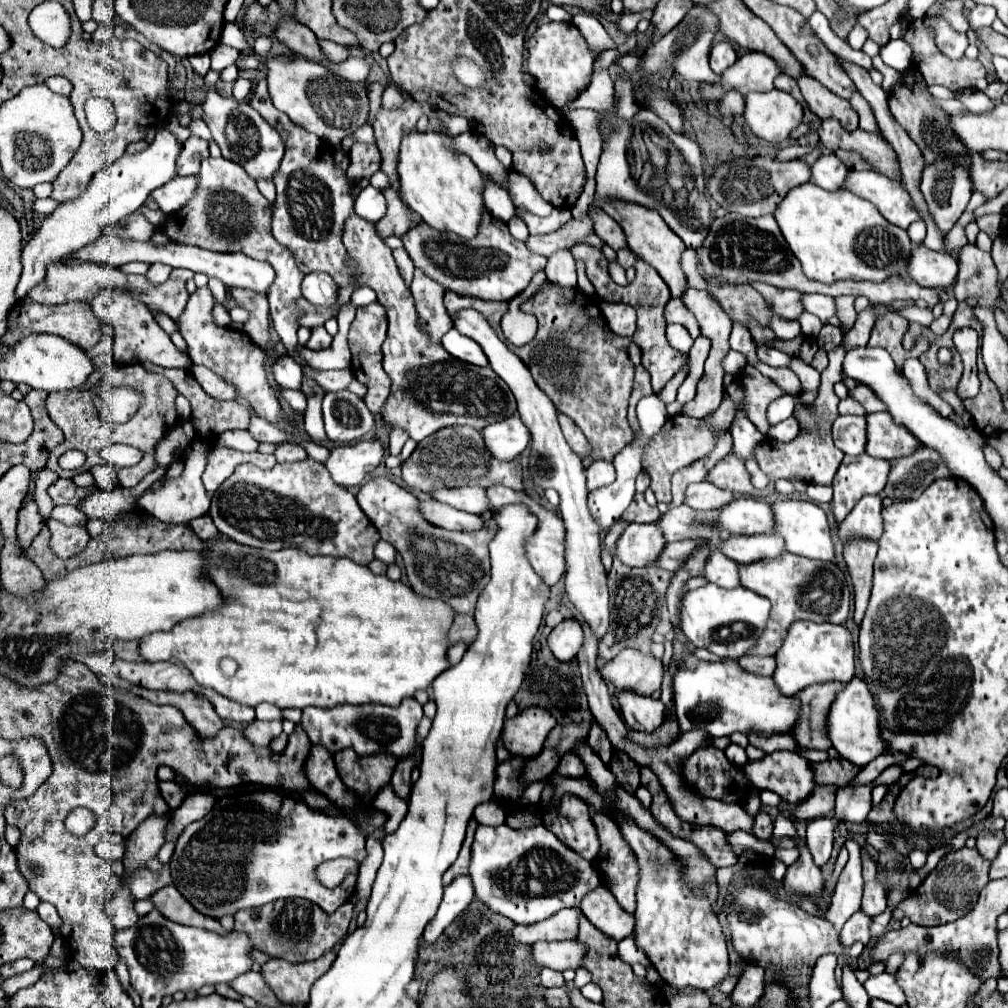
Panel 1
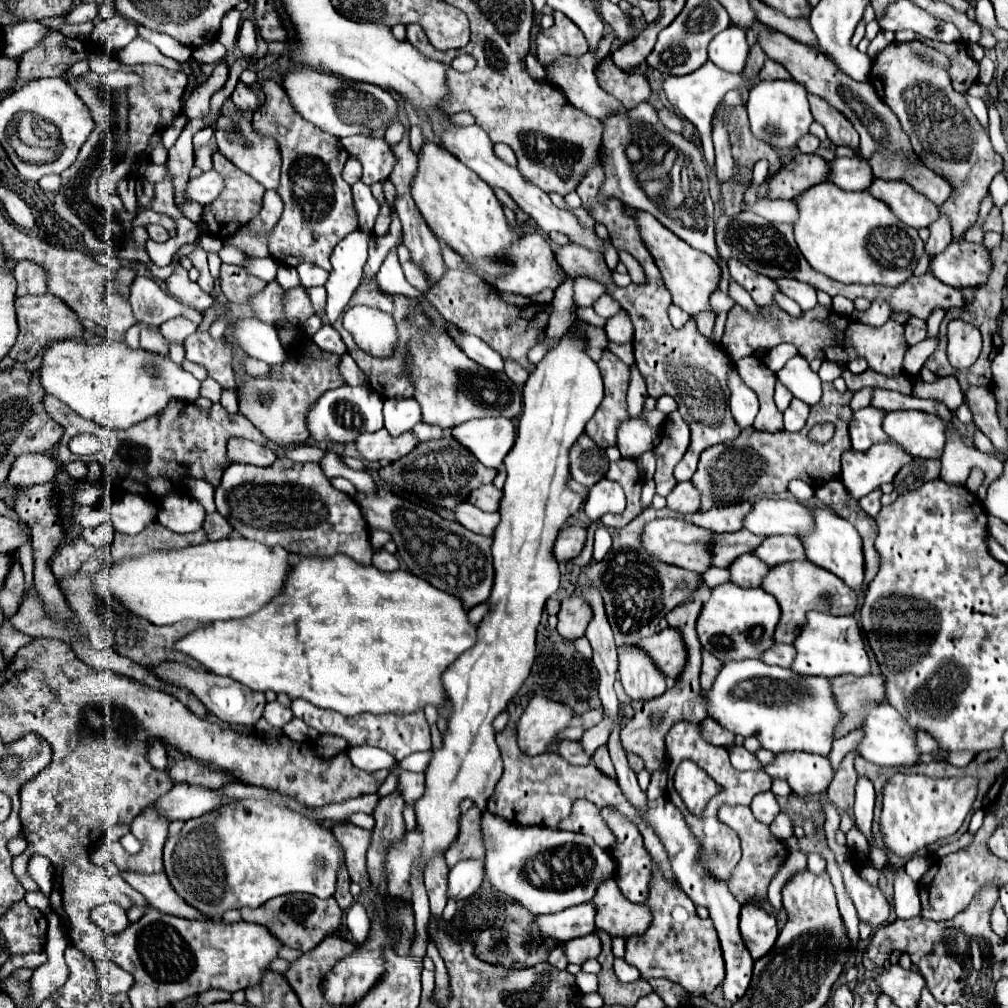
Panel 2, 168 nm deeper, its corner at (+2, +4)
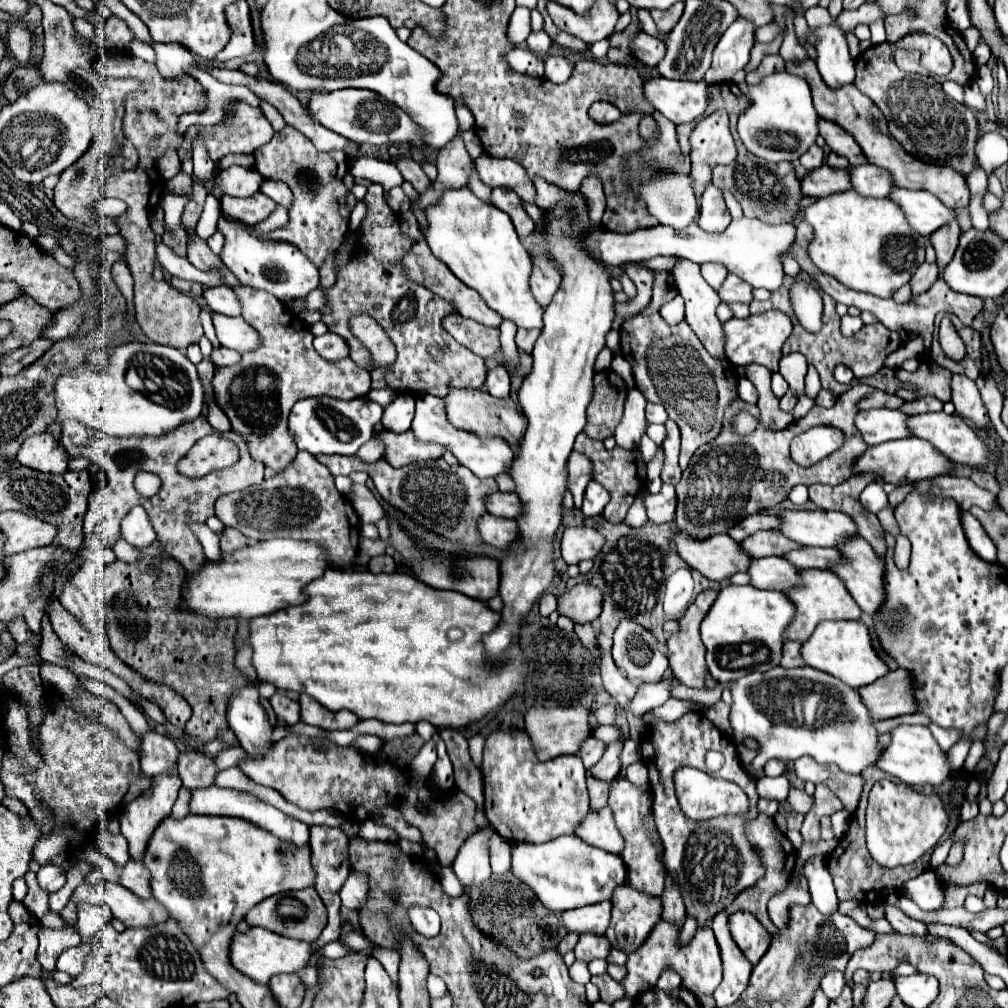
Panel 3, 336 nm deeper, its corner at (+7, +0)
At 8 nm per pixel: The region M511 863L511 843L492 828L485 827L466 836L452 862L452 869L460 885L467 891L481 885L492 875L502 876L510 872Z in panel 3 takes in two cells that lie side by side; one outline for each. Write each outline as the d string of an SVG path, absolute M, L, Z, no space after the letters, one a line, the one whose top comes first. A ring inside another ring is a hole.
M490 827L479 828L475 833L471 833L471 836L466 836L466 841L459 847L459 852L452 862L452 869L465 891L481 885L493 875L489 849L493 832Z
M496 832L491 835L489 840L490 867L492 874L502 876L510 872L512 863L512 847L509 841L505 841Z

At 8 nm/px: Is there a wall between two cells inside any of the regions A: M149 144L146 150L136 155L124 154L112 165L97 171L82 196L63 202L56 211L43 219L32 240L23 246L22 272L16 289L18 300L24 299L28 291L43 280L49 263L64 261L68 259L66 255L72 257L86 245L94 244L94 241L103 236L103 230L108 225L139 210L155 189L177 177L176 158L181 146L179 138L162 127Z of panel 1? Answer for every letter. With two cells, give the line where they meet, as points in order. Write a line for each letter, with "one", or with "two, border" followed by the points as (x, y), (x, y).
A: one

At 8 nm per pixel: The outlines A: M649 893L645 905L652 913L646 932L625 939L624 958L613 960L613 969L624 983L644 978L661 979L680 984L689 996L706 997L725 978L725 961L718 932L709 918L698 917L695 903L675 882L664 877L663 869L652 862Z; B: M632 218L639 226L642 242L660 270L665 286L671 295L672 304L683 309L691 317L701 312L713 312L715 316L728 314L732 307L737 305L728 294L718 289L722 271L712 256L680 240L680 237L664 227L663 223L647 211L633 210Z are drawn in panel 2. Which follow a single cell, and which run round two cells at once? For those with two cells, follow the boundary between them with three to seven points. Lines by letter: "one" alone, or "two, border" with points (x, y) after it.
A: two, border (622, 958), (629, 964), (632, 964), (641, 977)
B: two, border (717, 287), (708, 297), (711, 311)

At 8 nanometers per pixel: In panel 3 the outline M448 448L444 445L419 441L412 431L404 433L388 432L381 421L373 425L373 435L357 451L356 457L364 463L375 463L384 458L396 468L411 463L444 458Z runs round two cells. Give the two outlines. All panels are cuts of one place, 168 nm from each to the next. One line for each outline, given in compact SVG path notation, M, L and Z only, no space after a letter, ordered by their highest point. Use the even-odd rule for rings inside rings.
M381 421L373 425L373 435L362 447L357 451L356 457L364 461L364 463L375 463L379 459L384 458L384 444L380 440L380 433L386 431Z
M388 430L380 433L384 444L384 459L396 468L406 467L411 463L438 460L444 458L448 448L444 445L419 441L412 431L393 433Z

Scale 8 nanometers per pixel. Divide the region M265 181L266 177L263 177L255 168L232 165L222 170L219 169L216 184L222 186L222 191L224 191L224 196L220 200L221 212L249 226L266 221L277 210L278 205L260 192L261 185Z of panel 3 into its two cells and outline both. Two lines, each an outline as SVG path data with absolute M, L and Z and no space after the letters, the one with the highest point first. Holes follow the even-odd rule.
M232 165L218 170L216 184L222 186L224 194L237 198L245 198L260 192L261 185L266 181L255 168Z
M261 192L245 198L224 194L220 200L221 212L249 226L266 221L277 210L278 205Z

